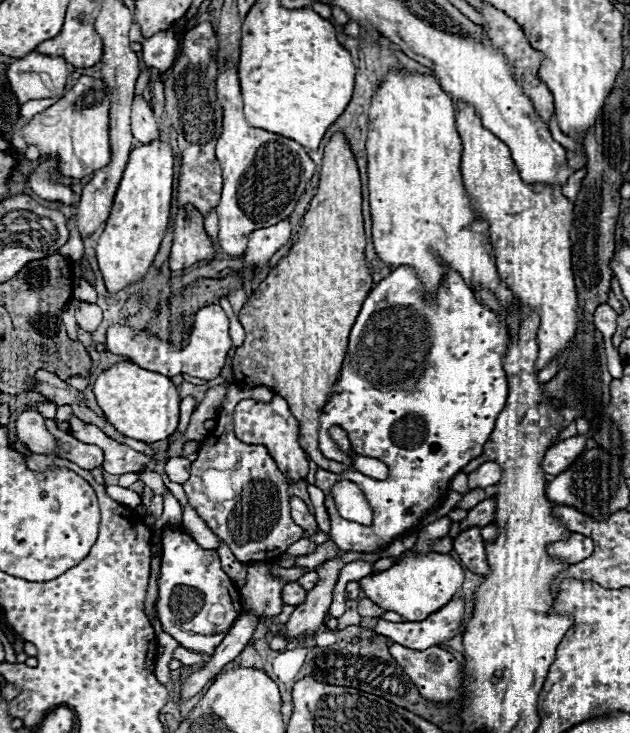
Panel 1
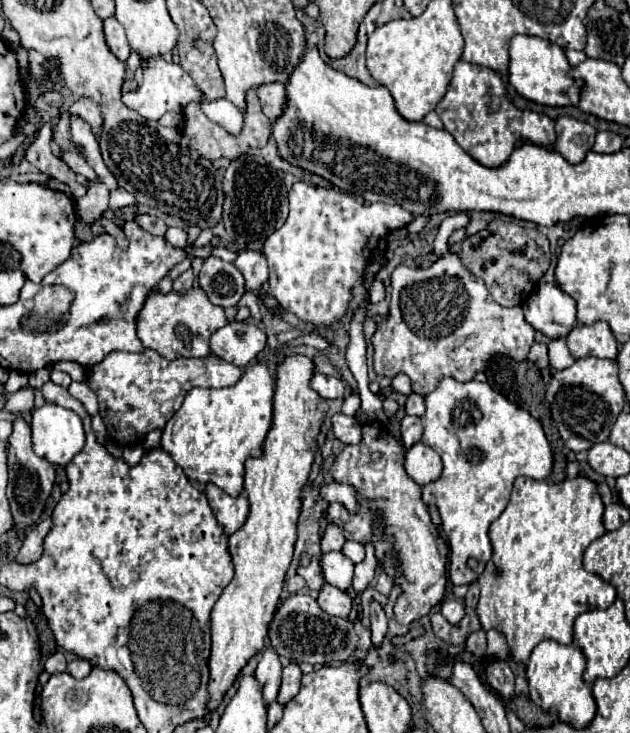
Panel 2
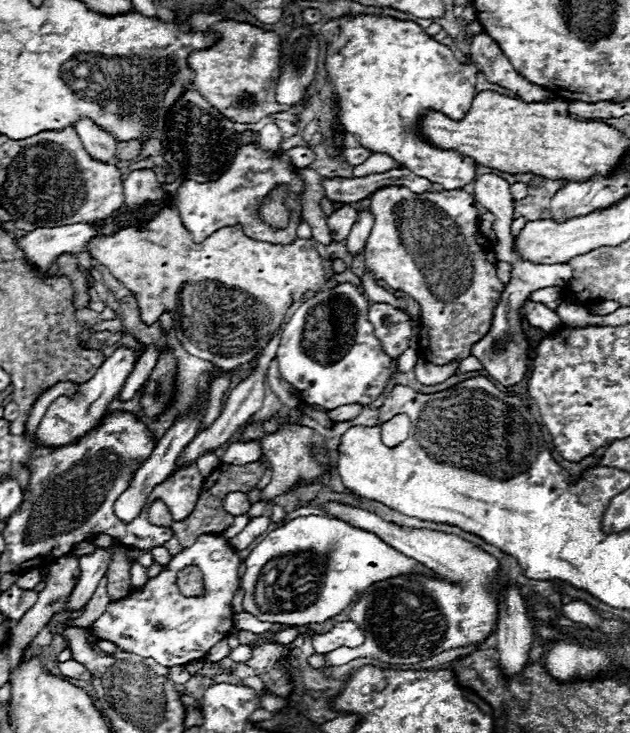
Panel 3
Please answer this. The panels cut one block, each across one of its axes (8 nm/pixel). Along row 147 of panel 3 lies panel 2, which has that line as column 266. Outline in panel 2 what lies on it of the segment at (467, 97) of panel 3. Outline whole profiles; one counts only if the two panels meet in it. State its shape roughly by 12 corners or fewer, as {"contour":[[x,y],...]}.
{"contour":[[252,362],[228,388],[192,388],[162,450],[238,496],[260,456],[274,380]]}

